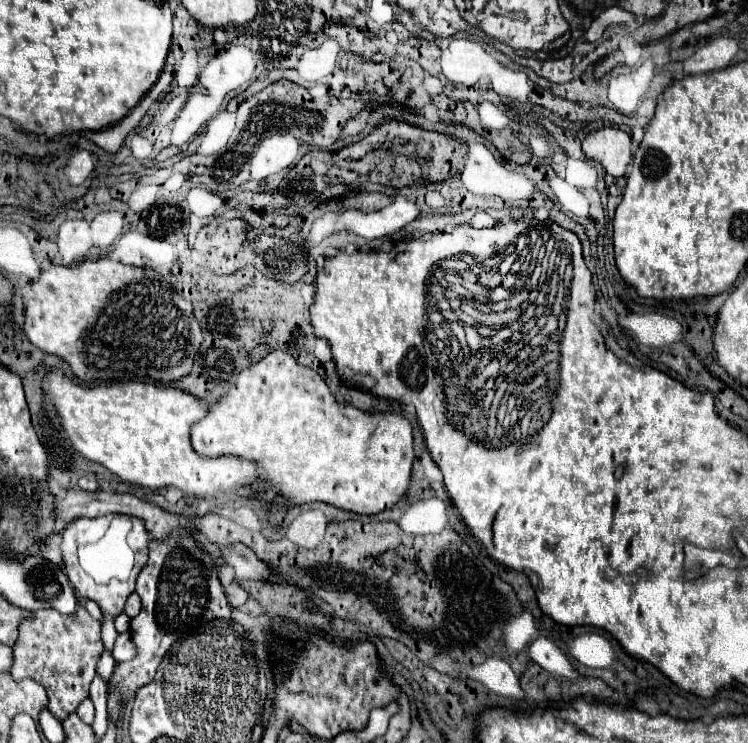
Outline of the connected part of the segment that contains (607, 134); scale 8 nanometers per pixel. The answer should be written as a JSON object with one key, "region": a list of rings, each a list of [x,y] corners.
{"region":[[[603,127],[585,137],[583,153],[587,159],[601,163],[605,173],[619,179],[631,163],[631,137],[619,127]]]}

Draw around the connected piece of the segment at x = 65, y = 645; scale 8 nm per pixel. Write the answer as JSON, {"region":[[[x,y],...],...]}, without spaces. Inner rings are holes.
{"region":[[[79,603],[73,615],[61,615],[53,609],[35,613],[35,619],[23,621],[19,627],[19,639],[13,649],[13,679],[33,679],[49,695],[49,711],[57,719],[65,719],[73,713],[89,695],[89,685],[95,677],[95,665],[103,653],[99,637],[101,623],[95,621]]]}

